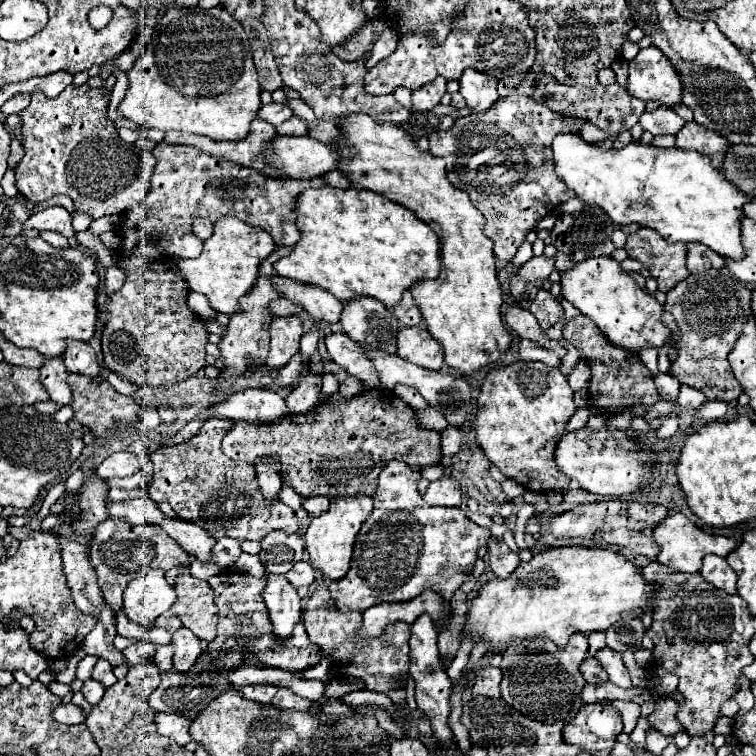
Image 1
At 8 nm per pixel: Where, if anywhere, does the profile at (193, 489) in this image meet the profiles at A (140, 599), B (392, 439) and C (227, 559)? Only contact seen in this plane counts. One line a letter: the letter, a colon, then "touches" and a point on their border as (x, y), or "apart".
A: apart
B: touches (226, 454)
C: touches (227, 536)

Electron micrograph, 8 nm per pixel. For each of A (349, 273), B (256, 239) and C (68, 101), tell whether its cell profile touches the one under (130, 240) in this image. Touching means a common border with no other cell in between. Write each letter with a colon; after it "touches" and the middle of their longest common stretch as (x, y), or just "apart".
A: touches (293, 212)
B: touches (250, 225)
C: touches (149, 183)

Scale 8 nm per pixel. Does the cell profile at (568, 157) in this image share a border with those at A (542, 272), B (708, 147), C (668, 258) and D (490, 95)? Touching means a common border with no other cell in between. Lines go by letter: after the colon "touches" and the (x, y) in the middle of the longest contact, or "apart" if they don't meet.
A: apart
B: touches (699, 152)
C: touches (662, 235)
D: apart

